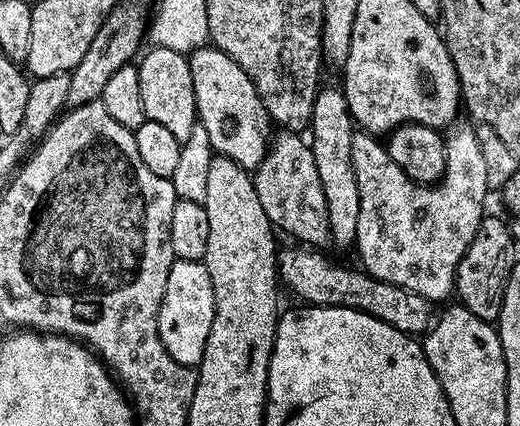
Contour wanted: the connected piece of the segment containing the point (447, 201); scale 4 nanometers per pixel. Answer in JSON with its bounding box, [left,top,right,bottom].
[352,123,490,301]

